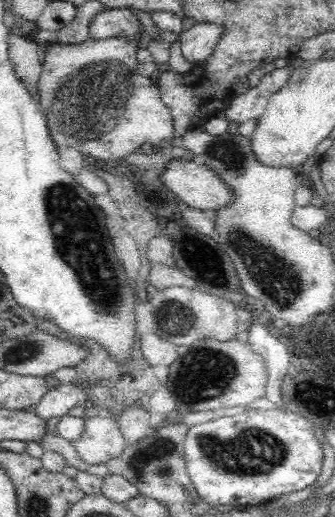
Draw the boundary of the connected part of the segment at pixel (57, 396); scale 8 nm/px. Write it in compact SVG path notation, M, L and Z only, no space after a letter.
M68 382L47 391L35 407L34 412L41 420L47 421L48 419L60 418L67 414L69 409L81 406L85 401L86 391Z

